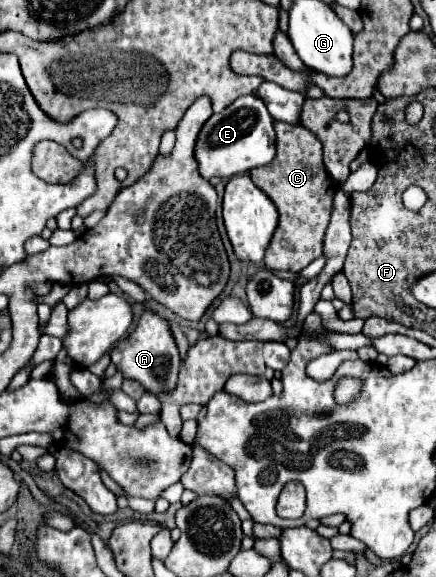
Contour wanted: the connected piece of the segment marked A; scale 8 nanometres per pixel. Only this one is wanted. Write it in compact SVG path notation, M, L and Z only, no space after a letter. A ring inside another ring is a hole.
M145 309L143 317L139 319L137 329L113 347L111 361L117 367L117 371L123 373L125 379L137 381L139 385L143 385L143 389L147 393L153 393L153 395L169 393L177 385L177 375L179 375L177 345L171 337L171 331L169 331L165 319L161 319L157 313L153 313L149 309Z

